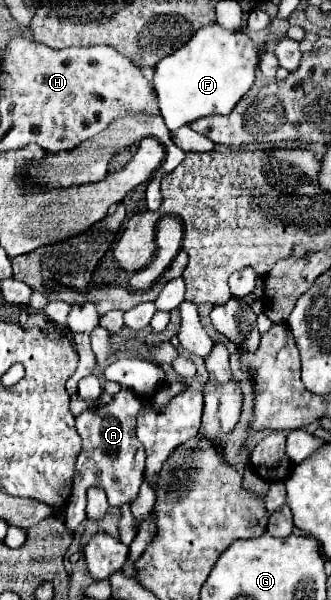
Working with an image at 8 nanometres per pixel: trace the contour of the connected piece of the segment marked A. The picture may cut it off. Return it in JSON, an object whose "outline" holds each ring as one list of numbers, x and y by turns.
{"outline":[[121,390,115,396,115,400,109,402,107,406,99,408,99,412,85,410,79,416,75,416,75,428,81,436,83,448,77,458,77,466,75,466,77,476,73,478,73,496,69,496,69,506,67,506,65,526,69,530,75,530,86,519,86,493,89,486,103,486,109,506,113,507,113,510,119,510,123,504,131,504,137,498,141,482,143,482,143,470,145,470,145,448,135,436,135,420,137,420,139,410,141,410,141,400,137,396,133,396,133,392]]}

